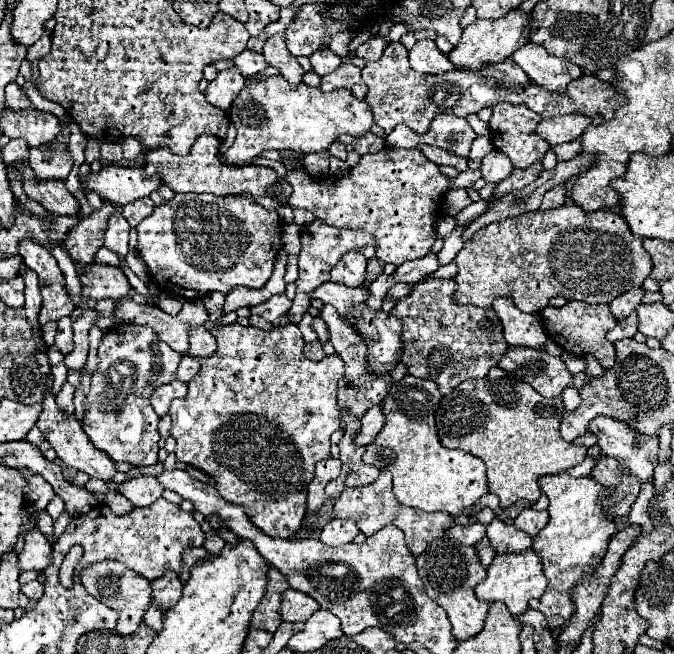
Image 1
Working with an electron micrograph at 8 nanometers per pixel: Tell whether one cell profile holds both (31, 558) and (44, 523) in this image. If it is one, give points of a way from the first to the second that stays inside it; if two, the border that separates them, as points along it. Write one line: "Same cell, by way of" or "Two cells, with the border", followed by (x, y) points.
Two cells, with the border (36, 527), (41, 531), (41, 534), (43, 534), (43, 536), (45, 536), (45, 538), (52, 545)

